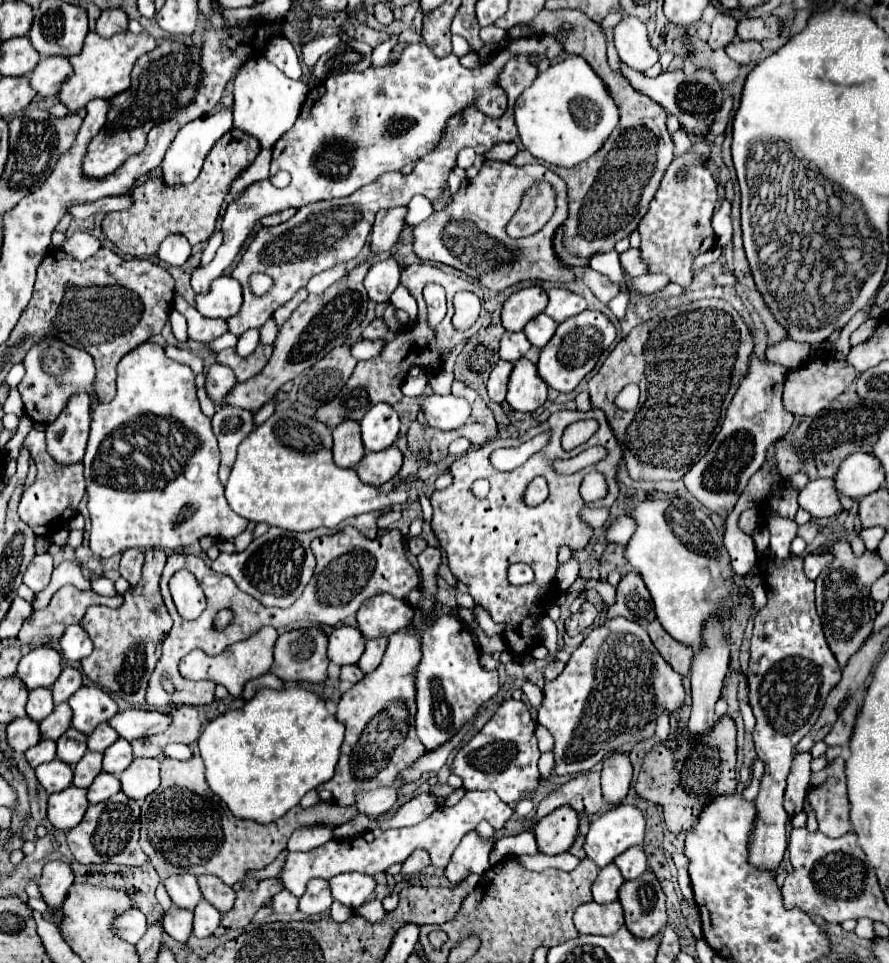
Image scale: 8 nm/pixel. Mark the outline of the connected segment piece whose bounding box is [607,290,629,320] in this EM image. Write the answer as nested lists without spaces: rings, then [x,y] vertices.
[[[619,292],[607,306],[611,308],[611,312],[621,320],[623,316],[625,316],[625,308],[627,308],[627,304],[629,304],[629,296],[627,296],[627,292]]]

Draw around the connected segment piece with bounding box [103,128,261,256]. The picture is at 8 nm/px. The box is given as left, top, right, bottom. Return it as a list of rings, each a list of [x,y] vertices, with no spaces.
[[[237,128],[229,130],[211,148],[211,154],[207,154],[203,170],[195,182],[167,186],[167,182],[163,182],[161,174],[149,176],[145,182],[141,182],[133,190],[135,204],[129,210],[105,214],[105,220],[103,220],[105,236],[123,254],[129,254],[129,256],[151,256],[157,252],[159,244],[167,236],[173,236],[173,234],[185,236],[191,246],[207,242],[211,238],[211,234],[215,232],[215,220],[219,216],[221,206],[225,204],[225,196],[229,194],[231,184],[241,176],[241,172],[247,170],[247,166],[253,164],[259,150],[261,150],[261,146],[259,146],[257,138],[245,134],[243,130],[237,130]]]

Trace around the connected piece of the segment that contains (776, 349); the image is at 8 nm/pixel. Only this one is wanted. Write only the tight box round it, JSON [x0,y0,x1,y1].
[769,336,811,370]

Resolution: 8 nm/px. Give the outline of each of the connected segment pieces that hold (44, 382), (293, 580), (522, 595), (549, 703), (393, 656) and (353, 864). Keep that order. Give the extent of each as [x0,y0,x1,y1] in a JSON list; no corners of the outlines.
[[17,340,97,424],[211,528,315,608],[431,410,621,656],[537,618,685,776],[319,546,441,806],[279,790,513,898]]

